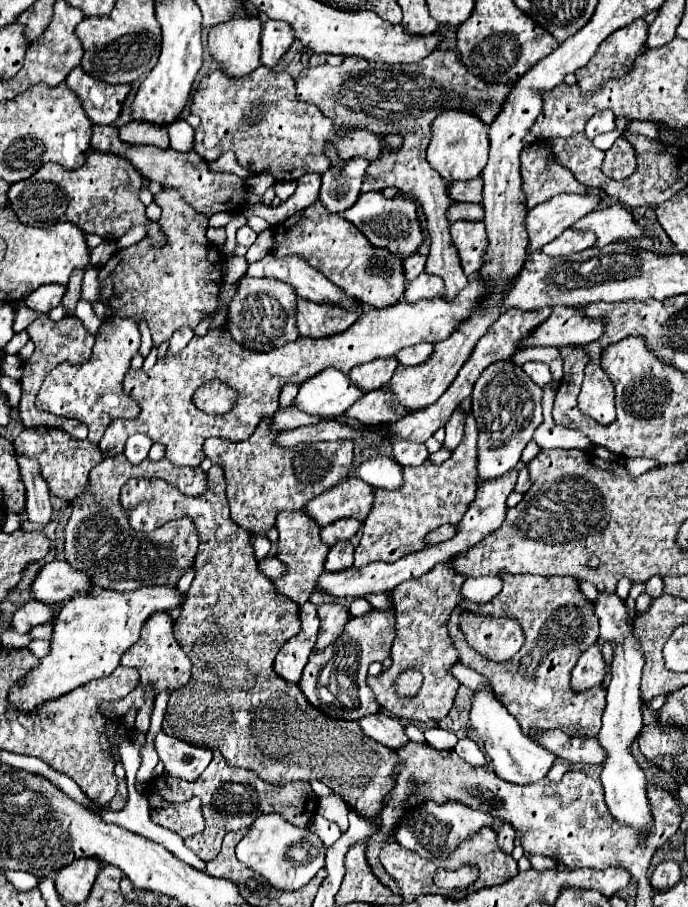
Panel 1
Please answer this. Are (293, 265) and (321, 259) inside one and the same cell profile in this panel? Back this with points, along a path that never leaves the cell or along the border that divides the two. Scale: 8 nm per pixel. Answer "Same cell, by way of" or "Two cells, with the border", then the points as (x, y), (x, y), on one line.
Two cells, with the border (271, 253), (273, 256), (278, 257), (288, 255), (300, 256), (313, 268), (324, 274), (333, 284), (337, 284), (337, 286), (342, 287), (345, 291)

